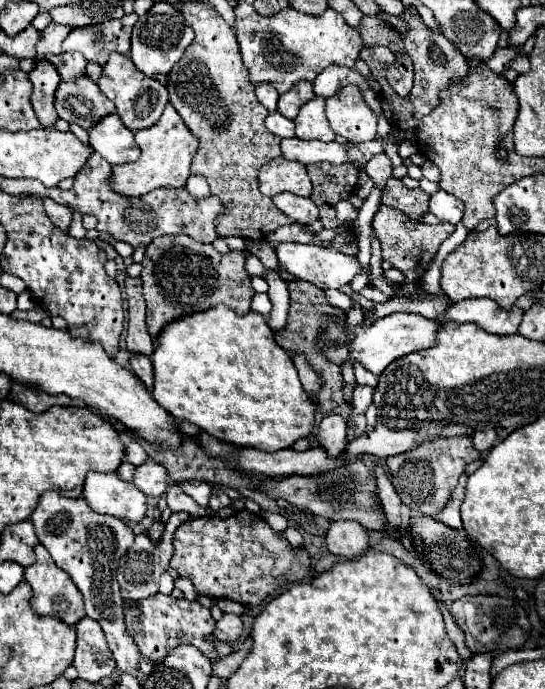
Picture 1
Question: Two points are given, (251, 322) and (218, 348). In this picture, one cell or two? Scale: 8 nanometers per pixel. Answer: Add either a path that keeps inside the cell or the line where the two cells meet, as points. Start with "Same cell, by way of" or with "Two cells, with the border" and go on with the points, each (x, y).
Same cell, by way of (238, 334)

